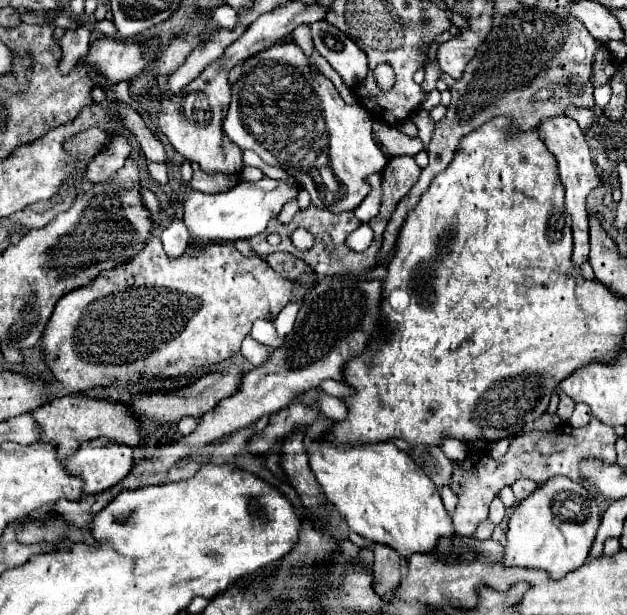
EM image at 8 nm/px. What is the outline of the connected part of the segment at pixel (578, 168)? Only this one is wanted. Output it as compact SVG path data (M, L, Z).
M554 117L552 121L542 121L538 125L538 131L548 145L548 149L554 153L560 169L560 179L564 179L566 187L566 211L572 215L572 237L574 237L574 251L572 251L572 263L574 267L580 267L588 261L588 213L586 213L586 197L588 193L602 185L600 175L596 173L596 163L592 161L586 137L582 135L578 123L570 117Z

